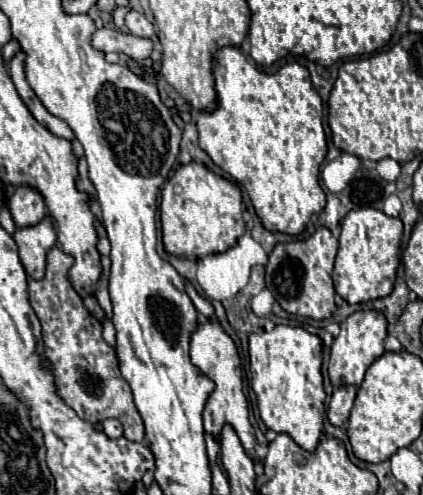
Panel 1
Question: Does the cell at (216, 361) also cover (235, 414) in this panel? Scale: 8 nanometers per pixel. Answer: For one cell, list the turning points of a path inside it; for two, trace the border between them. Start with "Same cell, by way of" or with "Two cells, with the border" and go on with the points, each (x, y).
Same cell, by way of (227, 386)

